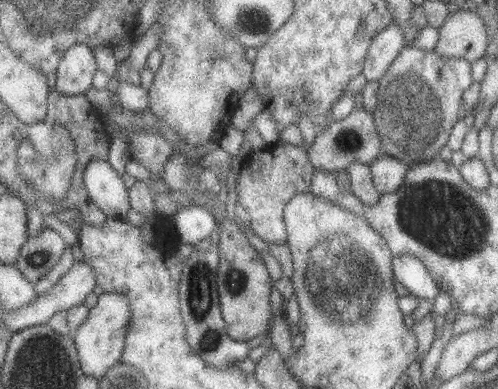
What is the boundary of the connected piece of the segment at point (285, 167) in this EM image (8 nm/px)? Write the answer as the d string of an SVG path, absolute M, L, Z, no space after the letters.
M277 141L266 144L260 152L249 151L239 169L235 179L236 200L249 215L246 226L266 245L285 243L284 205L292 195L309 192L314 173L306 151L301 146Z

